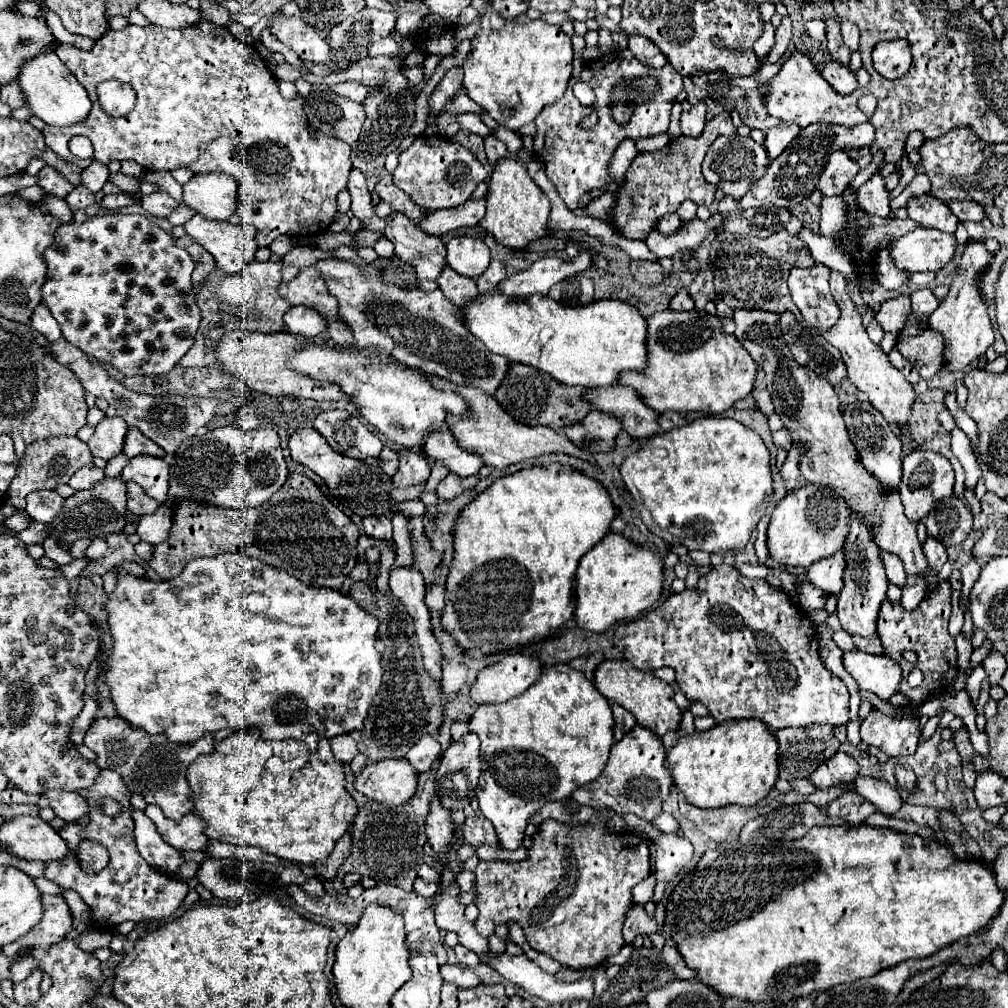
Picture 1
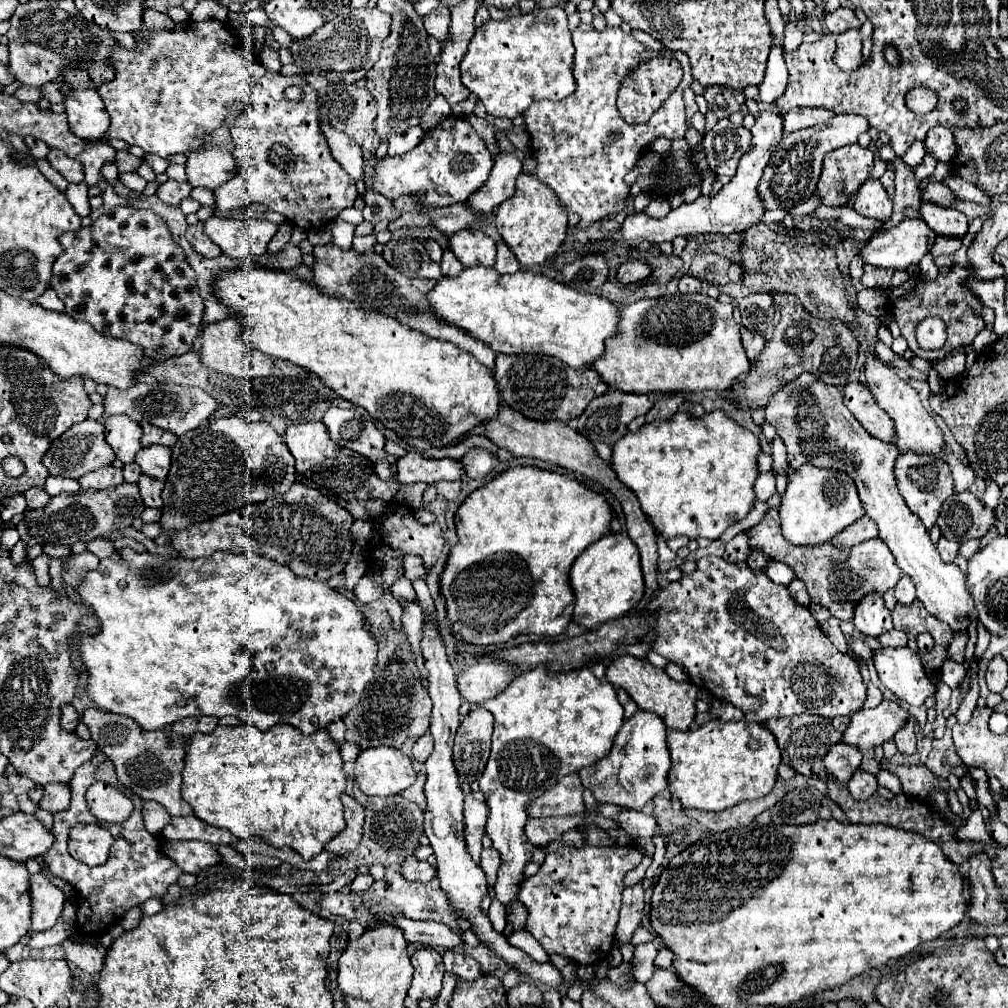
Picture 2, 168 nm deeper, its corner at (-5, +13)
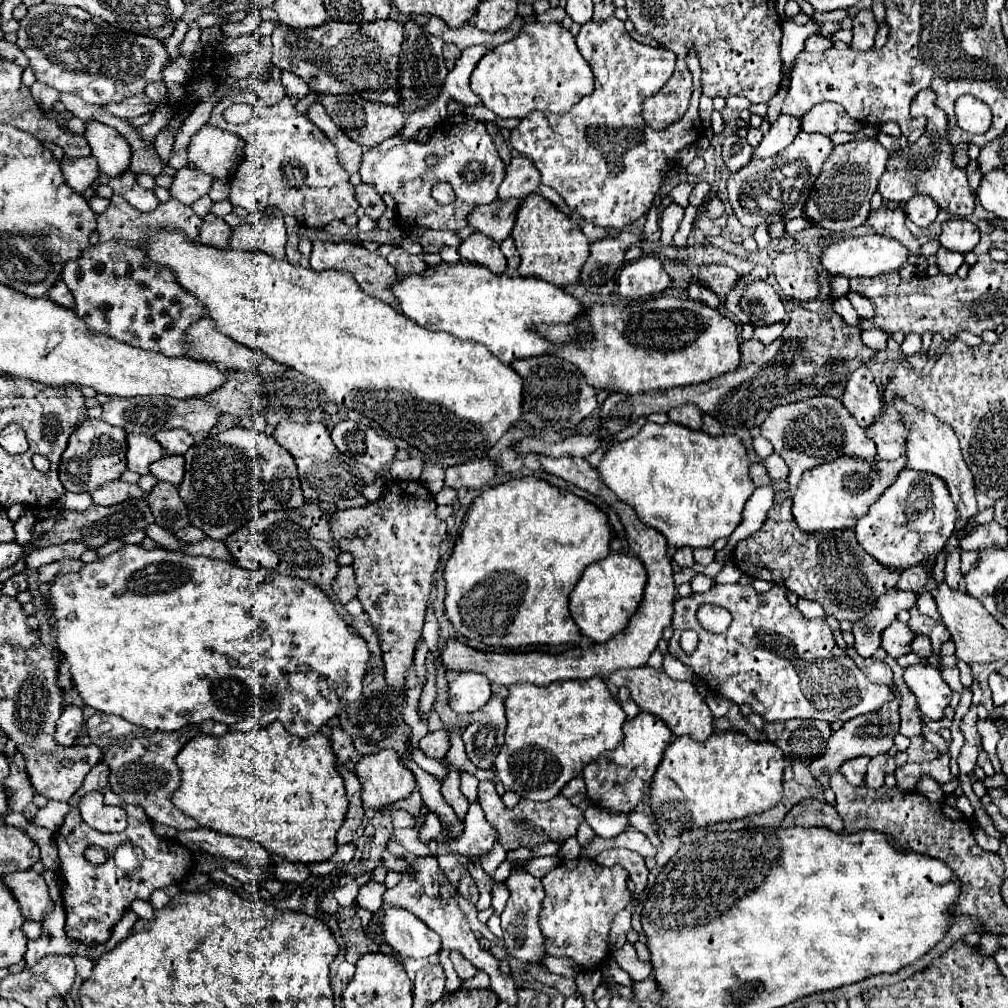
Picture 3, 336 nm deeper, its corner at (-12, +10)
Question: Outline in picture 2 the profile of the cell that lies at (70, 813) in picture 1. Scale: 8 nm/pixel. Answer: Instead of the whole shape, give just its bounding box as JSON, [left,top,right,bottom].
[40,783,72,813]

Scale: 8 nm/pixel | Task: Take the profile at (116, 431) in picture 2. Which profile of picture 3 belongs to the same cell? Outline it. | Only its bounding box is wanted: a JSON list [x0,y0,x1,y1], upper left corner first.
[127,434,165,474]

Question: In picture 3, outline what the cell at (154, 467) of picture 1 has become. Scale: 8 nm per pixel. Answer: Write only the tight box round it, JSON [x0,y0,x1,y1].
[151,456,185,484]

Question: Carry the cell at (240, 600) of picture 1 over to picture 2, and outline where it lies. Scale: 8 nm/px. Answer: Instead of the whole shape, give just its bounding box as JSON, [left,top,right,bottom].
[74,547,378,735]

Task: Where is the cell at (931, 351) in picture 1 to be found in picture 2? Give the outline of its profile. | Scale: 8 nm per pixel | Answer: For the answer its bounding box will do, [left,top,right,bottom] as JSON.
[862,265,984,361]

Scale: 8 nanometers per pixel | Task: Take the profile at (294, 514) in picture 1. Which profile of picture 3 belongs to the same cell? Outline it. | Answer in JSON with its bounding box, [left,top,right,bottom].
[225,502,341,586]

